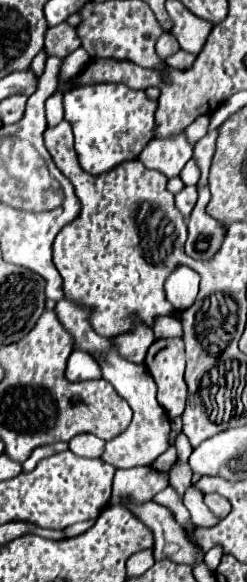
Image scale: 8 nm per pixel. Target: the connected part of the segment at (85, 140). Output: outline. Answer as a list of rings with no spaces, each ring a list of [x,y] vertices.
[[[92,84],[72,88],[64,94],[66,120],[74,128],[74,148],[80,166],[90,174],[102,174],[114,166],[138,158],[142,148],[152,138],[156,102],[148,100],[142,90],[132,90],[124,84]]]

